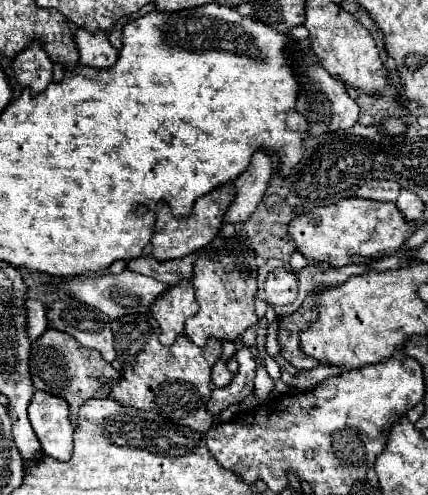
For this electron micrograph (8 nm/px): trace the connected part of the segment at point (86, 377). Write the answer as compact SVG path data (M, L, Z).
M47 330L33 346L31 346L31 360L29 360L29 374L35 390L49 392L53 396L65 398L71 412L71 422L79 426L79 406L85 404L89 398L95 396L105 384L111 384L121 378L121 372L117 372L111 364L107 364L97 350L81 346L75 338L69 338L69 334L61 334L57 330Z

